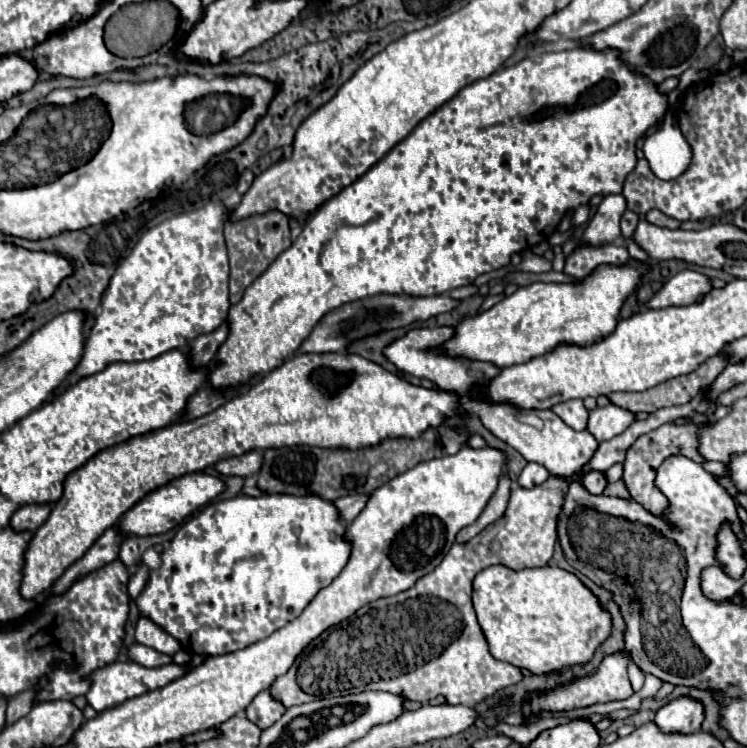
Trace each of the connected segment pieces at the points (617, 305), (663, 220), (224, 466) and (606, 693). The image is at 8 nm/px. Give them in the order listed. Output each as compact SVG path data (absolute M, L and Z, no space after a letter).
M628 260L628 264L622 266L600 264L596 272L588 274L580 282L534 282L518 288L512 296L506 296L490 310L456 324L456 334L446 342L446 350L454 358L464 356L508 368L542 356L544 352L552 352L556 344L596 344L596 340L602 340L612 332L612 328L616 328L622 304L648 272L648 264Z
M652 210L652 212L648 212L648 214L646 214L646 220L648 220L650 224L662 226L662 228L670 228L670 230L680 228L680 222L678 222L678 220L672 220L672 218L664 216L660 210Z
M252 450L252 452L246 452L244 456L234 456L234 458L228 458L228 460L220 460L216 464L216 470L224 476L248 478L248 476L252 476L260 470L258 468L258 458L262 458L262 452Z
M618 652L618 654L606 656L604 662L600 664L600 670L598 670L594 676L576 680L576 682L570 684L570 686L560 686L560 688L556 688L556 690L550 692L550 694L534 696L534 702L528 702L528 704L524 706L524 712L530 714L532 708L534 708L534 712L538 712L538 710L572 710L572 708L590 706L590 704L596 704L596 702L608 702L608 700L628 698L628 696L634 694L634 690L632 690L630 680L628 680L626 666L628 666L628 654L626 654L626 652Z

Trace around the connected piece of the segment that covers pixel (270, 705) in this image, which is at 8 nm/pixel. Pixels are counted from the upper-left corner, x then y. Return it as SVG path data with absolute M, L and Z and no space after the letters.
M268 690L260 692L260 694L252 700L252 704L248 706L248 710L246 710L248 720L252 720L252 722L254 722L258 728L262 728L262 730L270 728L284 712L286 712L286 708L284 708L280 702L272 700L270 694L268 694Z

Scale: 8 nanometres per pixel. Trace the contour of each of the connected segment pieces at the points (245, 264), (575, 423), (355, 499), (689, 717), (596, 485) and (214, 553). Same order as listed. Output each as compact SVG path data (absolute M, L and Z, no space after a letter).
M268 212L262 216L250 216L240 222L228 222L224 224L224 236L226 236L226 246L228 246L228 258L230 258L230 302L236 304L248 284L256 280L274 260L284 252L290 244L290 226L288 226L288 216L282 212Z
M566 400L556 404L556 408L552 408L570 428L574 430L584 430L586 422L588 422L588 410L584 408L582 400Z
M360 494L360 496L342 496L340 500L336 500L336 508L340 512L340 518L350 524L362 510L364 510L364 504L368 502L368 496L370 494Z
M680 696L668 704L664 704L654 722L664 732L696 732L704 722L704 704L690 696Z
M590 472L590 474L586 474L586 476L582 478L582 486L584 486L590 494L602 494L602 490L604 490L604 486L606 486L606 478L604 478L604 474L600 474L600 472Z
M236 496L208 504L180 526L170 548L162 552L162 566L150 572L150 582L136 604L142 616L152 618L192 654L216 656L242 650L300 616L316 592L340 574L350 556L344 528L346 524L336 520L332 502L320 496Z

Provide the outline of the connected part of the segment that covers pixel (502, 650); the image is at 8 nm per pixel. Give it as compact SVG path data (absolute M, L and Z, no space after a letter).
M490 566L474 578L472 600L492 656L510 662L516 668L526 668L532 674L546 674L552 670L590 662L596 648L606 642L612 632L610 612L602 608L598 598L572 572L558 566L530 568L520 572L504 566Z

